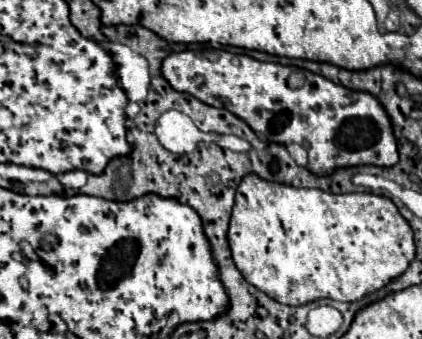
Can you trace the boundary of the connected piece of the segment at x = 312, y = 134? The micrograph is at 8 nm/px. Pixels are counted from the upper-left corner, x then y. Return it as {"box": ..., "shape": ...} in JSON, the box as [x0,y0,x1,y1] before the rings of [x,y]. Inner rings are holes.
{"box":[162,50,398,174],"shape":[[[184,50],[164,58],[162,76],[176,88],[178,92],[188,92],[210,104],[214,108],[226,108],[232,114],[240,116],[256,134],[266,138],[268,142],[280,144],[302,144],[308,150],[308,170],[314,174],[330,174],[334,168],[358,166],[358,164],[376,164],[376,166],[394,166],[398,162],[398,142],[394,136],[392,120],[380,100],[370,92],[350,90],[346,86],[338,86],[332,80],[306,72],[306,84],[302,88],[290,88],[288,76],[292,74],[290,66],[274,64],[274,62],[260,62],[246,54],[232,54],[220,50],[216,60],[210,60],[198,52]]]}

